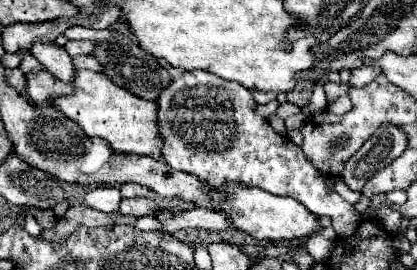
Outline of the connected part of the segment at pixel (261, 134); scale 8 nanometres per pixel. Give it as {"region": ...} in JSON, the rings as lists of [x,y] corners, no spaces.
{"region":[[[201,70],[183,72],[157,98],[161,160],[217,188],[237,182],[249,188],[257,186],[275,196],[291,196],[315,216],[331,216],[339,240],[353,236],[361,216],[337,192],[325,190],[325,176],[305,160],[301,146],[277,134],[267,118],[257,114],[255,106],[253,92],[237,82]]]}

